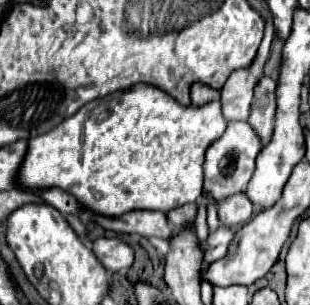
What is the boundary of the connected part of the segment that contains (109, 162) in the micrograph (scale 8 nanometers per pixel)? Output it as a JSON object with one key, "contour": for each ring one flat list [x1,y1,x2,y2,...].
{"contour":[[136,83,130,89,112,93,110,97,94,99,56,129,30,139,28,157,24,159,18,179,26,189,60,187,72,193,84,207,106,217,116,217,132,209,168,211,198,201,202,191,204,153,216,139,220,139,226,127,228,121,222,115,220,101,182,105,154,85]]}

